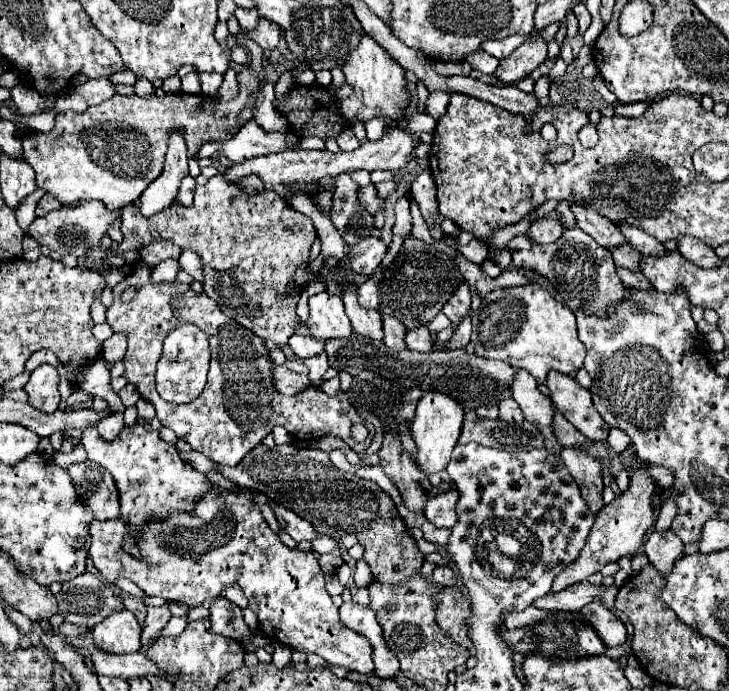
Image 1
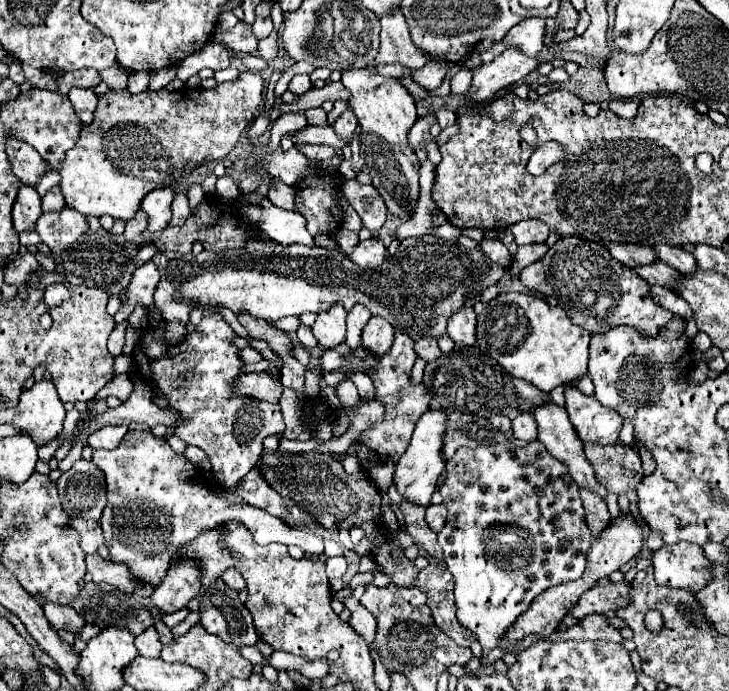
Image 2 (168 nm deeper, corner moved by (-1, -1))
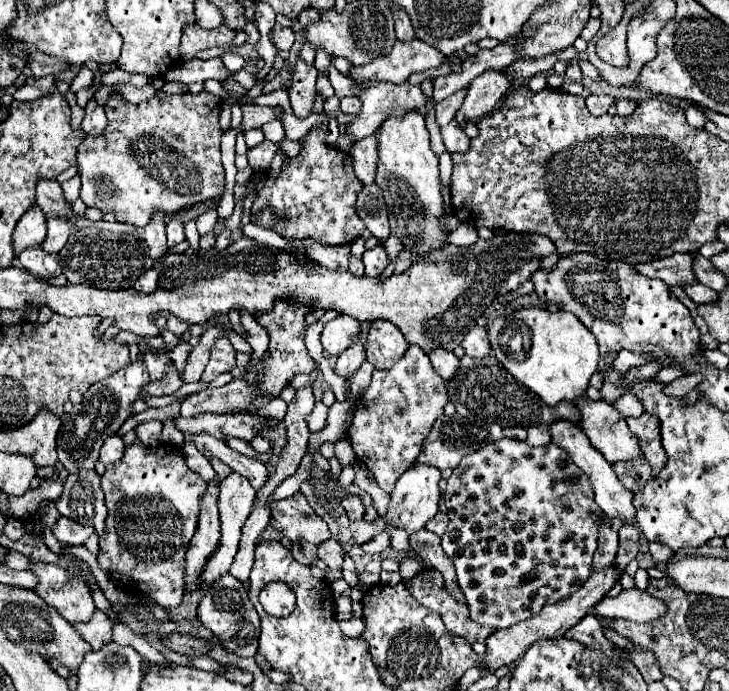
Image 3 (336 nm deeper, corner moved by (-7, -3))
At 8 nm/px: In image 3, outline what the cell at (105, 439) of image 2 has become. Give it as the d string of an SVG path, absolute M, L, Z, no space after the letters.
M113 435L113 437L107 437L103 447L101 447L101 461L105 465L113 463L113 461L119 461L123 457L123 451L125 451L125 443L123 443L123 437L121 435Z

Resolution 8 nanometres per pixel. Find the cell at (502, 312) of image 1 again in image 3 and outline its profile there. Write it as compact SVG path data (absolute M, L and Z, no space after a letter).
M523 307L515 313L501 313L495 317L487 327L487 333L497 361L547 405L555 405L563 399L573 401L573 397L583 395L591 375L597 371L597 339L569 311L549 313L541 307Z

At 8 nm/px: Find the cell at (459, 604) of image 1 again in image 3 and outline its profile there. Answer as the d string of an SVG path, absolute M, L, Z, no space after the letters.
M425 569L417 573L411 581L407 581L407 589L413 593L413 597L419 603L437 611L443 617L443 623L449 633L465 637L467 643L475 643L475 641L485 643L485 639L493 633L493 629L469 621L467 605L459 603L457 599L451 597L451 593L447 593L441 573L433 569Z

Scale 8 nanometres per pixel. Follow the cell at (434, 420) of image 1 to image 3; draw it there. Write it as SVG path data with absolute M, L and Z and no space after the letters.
M415 463L411 465L395 483L395 489L391 493L391 503L389 503L389 511L385 515L387 523L405 529L407 533L415 533L417 529L425 527L427 521L439 511L439 479L441 479L441 471L433 465L427 463Z

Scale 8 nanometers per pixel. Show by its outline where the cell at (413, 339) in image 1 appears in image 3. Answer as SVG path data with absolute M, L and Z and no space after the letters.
M433 349L433 351L429 353L429 359L431 359L433 369L435 369L443 379L453 377L455 369L461 365L459 359L455 357L455 353L453 353L453 351L445 351L445 349Z

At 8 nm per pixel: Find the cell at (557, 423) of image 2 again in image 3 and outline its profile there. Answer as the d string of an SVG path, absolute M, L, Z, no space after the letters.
M555 421L553 425L549 425L551 431L551 439L557 447L561 447L563 451L569 453L571 461L589 477L589 483L593 487L595 493L595 503L599 505L599 509L609 517L619 517L623 523L633 523L635 521L635 507L633 507L633 493L629 493L629 489L625 489L619 481L617 475L611 469L611 463L605 461L605 457L589 443L589 439L585 437L583 429L577 427L571 421Z

